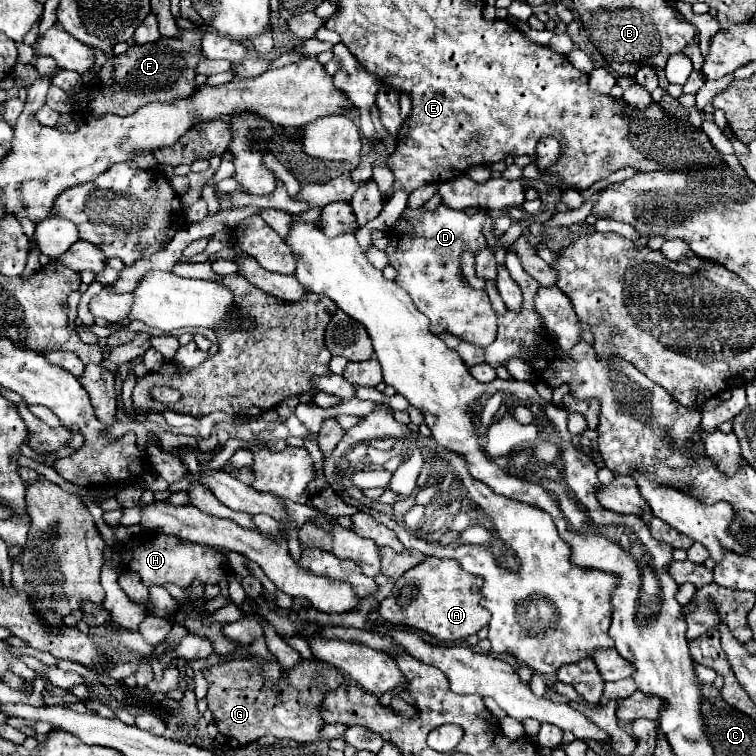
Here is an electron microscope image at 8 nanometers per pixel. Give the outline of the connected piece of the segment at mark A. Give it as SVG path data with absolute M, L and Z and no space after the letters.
M425 558L395 582L389 598L379 604L379 616L391 626L423 630L443 642L463 640L489 624L491 612L479 604L481 588L483 580L479 576L465 574L465 570L461 570L455 560Z

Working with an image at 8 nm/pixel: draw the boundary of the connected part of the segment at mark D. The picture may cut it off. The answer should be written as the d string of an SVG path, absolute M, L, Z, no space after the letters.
M439 204L435 210L425 210L425 206L407 206L397 226L389 230L389 248L385 252L389 264L399 270L397 284L411 296L417 310L431 320L433 334L449 332L485 348L497 336L497 314L491 308L487 292L471 288L461 272L461 254L465 250L487 248L481 224L483 210L477 208L453 210Z

